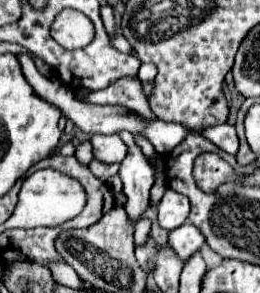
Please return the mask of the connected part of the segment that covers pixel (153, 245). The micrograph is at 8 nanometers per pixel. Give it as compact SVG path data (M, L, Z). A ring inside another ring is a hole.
M148 235L147 242L143 246L135 249L136 259L148 275L151 275L151 271L148 267L148 260L155 255L155 253L157 253L157 243L150 235Z

